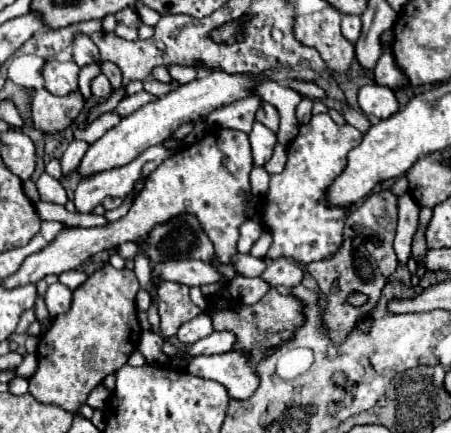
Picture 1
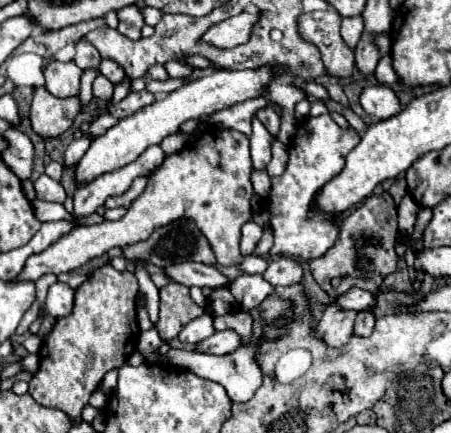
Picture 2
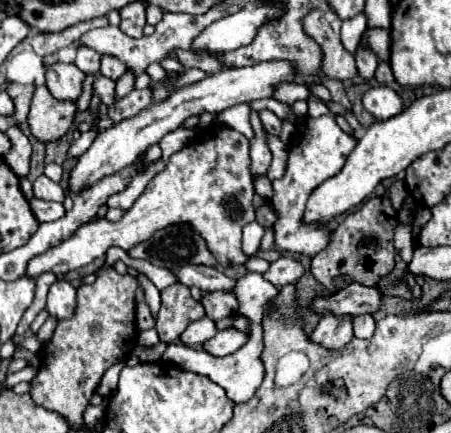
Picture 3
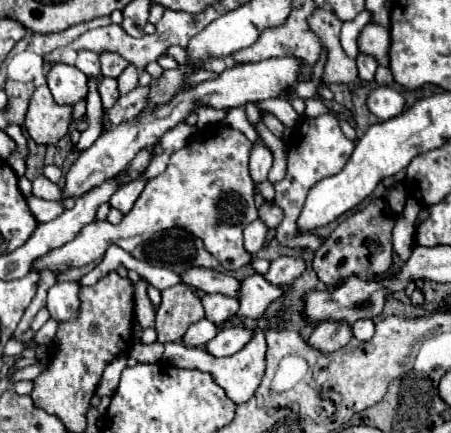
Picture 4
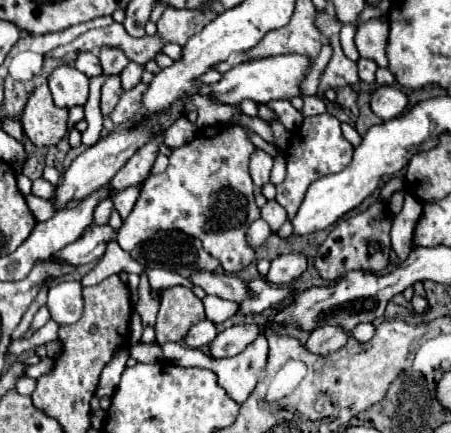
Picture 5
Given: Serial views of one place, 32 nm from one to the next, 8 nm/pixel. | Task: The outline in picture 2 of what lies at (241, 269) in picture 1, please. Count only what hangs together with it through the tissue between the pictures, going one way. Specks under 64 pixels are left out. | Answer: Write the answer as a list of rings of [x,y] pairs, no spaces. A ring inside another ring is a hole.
[[[246,256],[244,264],[240,264],[240,268],[246,274],[262,274],[268,268],[268,262],[264,258],[260,258],[260,256]]]

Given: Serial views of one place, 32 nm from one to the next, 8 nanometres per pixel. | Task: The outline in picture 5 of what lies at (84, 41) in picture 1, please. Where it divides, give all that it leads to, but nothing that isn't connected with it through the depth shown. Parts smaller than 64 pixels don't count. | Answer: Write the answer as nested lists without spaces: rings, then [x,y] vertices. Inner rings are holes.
[[[80,52],[74,66],[76,66],[76,70],[80,70],[82,74],[86,74],[88,78],[94,78],[94,76],[100,76],[100,74],[102,74],[100,60],[98,60],[98,56],[94,56],[92,52]]]

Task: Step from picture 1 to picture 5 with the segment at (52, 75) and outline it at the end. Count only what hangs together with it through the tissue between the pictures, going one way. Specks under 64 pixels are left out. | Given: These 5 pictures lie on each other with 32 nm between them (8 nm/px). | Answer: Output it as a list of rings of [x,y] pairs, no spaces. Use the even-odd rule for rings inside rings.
[[[72,66],[56,68],[48,78],[48,86],[58,108],[70,110],[74,106],[84,106],[88,100],[88,78]]]

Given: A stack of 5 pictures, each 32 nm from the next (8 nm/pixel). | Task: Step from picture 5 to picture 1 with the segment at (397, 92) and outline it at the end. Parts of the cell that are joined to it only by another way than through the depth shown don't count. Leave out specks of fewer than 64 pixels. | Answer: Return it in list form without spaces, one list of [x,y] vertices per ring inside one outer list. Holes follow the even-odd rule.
[[[378,84],[362,86],[358,92],[358,104],[366,116],[372,114],[378,120],[384,120],[400,110],[394,92],[386,86],[378,86]]]

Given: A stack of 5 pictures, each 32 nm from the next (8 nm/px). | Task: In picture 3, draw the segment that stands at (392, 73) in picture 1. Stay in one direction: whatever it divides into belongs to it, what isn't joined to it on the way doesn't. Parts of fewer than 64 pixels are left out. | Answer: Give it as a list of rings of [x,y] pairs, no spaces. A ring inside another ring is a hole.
[[[378,64],[378,68],[376,68],[376,80],[378,80],[378,84],[392,84],[394,82],[394,74],[392,74],[392,70],[390,70],[390,64]]]

